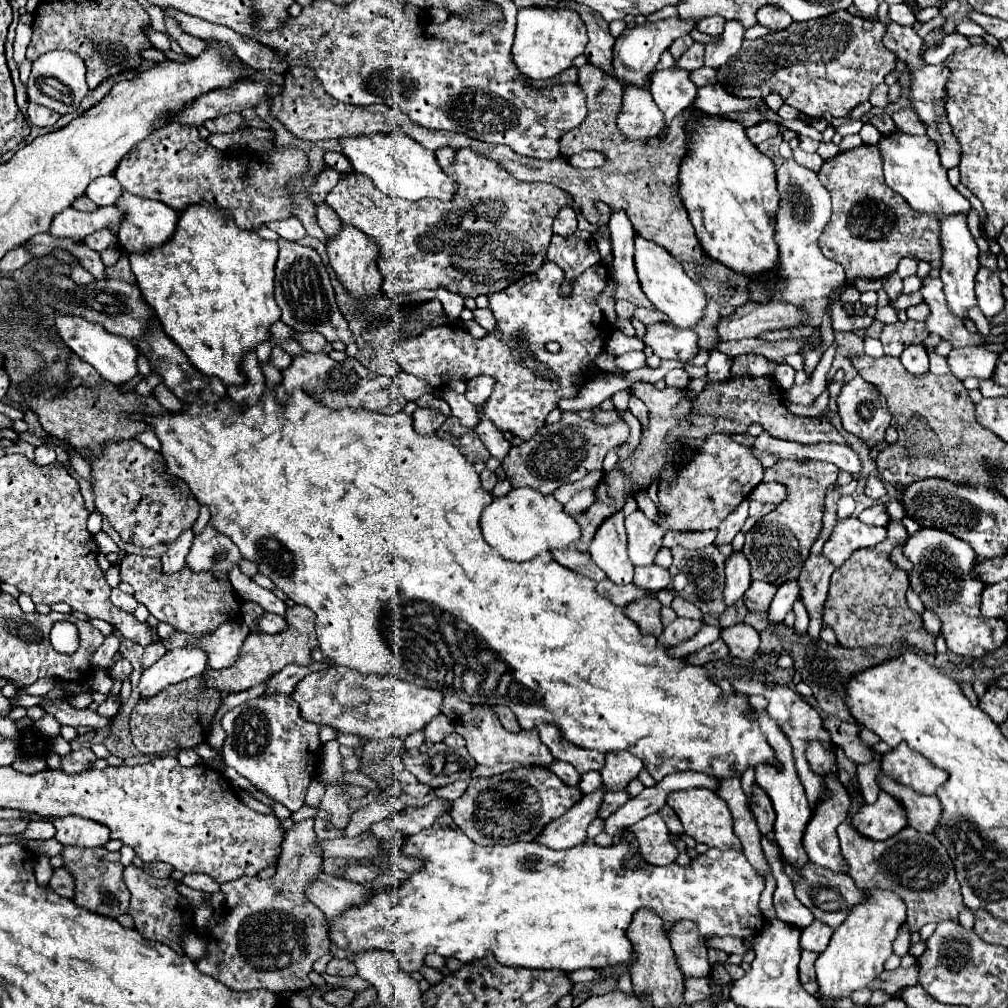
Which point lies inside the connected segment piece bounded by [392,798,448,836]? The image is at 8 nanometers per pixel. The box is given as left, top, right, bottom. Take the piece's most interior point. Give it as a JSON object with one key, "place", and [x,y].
{"place":[412,820]}

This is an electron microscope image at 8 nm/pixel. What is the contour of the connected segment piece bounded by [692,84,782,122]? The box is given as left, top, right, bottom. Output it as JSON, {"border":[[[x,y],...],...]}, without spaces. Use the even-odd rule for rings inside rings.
{"border":[[[720,84],[714,86],[702,86],[696,92],[696,98],[692,102],[692,106],[696,110],[700,110],[702,114],[730,114],[730,112],[742,112],[742,110],[750,110],[750,108],[760,108],[766,110],[766,114],[778,122],[782,120],[776,112],[772,112],[764,100],[744,100],[744,98],[736,98],[730,96]]]}

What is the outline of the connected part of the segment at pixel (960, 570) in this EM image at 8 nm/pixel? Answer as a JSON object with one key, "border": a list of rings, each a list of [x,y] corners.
{"border":[[[922,528],[906,542],[904,554],[914,564],[910,586],[914,592],[918,592],[924,606],[938,614],[942,622],[942,634],[954,654],[980,658],[1006,642],[1006,622],[986,620],[978,614],[978,600],[984,584],[970,574],[978,562],[970,544],[942,530]]]}

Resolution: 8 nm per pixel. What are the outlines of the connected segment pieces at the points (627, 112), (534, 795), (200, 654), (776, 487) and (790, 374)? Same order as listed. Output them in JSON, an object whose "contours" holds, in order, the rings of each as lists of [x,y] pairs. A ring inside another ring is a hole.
{"contours":[[[[626,88],[618,128],[630,140],[646,140],[658,136],[666,122],[660,108],[654,104],[648,88]]],[[[518,768],[500,776],[474,778],[468,790],[454,800],[450,816],[472,842],[482,846],[532,842],[550,820],[566,814],[580,798],[578,788],[566,786],[548,768]]],[[[186,646],[166,652],[150,668],[142,672],[140,678],[140,696],[154,696],[170,684],[178,684],[190,676],[202,674],[206,670],[208,654],[202,648]]],[[[760,482],[754,492],[748,496],[748,500],[758,500],[762,504],[772,502],[772,504],[780,504],[786,498],[786,488],[778,482]]],[[[788,364],[779,365],[774,373],[774,378],[782,386],[783,390],[787,390],[794,384],[794,376],[796,371]]]]}

